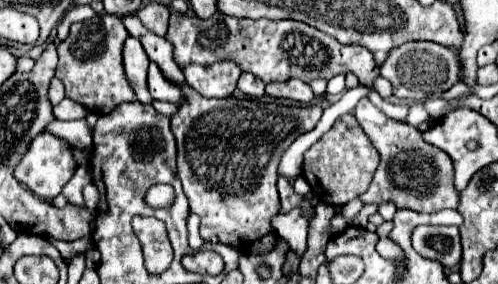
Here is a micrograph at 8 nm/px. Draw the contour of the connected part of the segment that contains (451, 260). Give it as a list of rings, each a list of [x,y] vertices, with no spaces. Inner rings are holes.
[[[418,227],[412,233],[412,247],[416,249],[418,255],[422,255],[426,259],[434,259],[434,261],[442,263],[444,267],[456,267],[460,261],[460,255],[462,255],[458,227]]]

